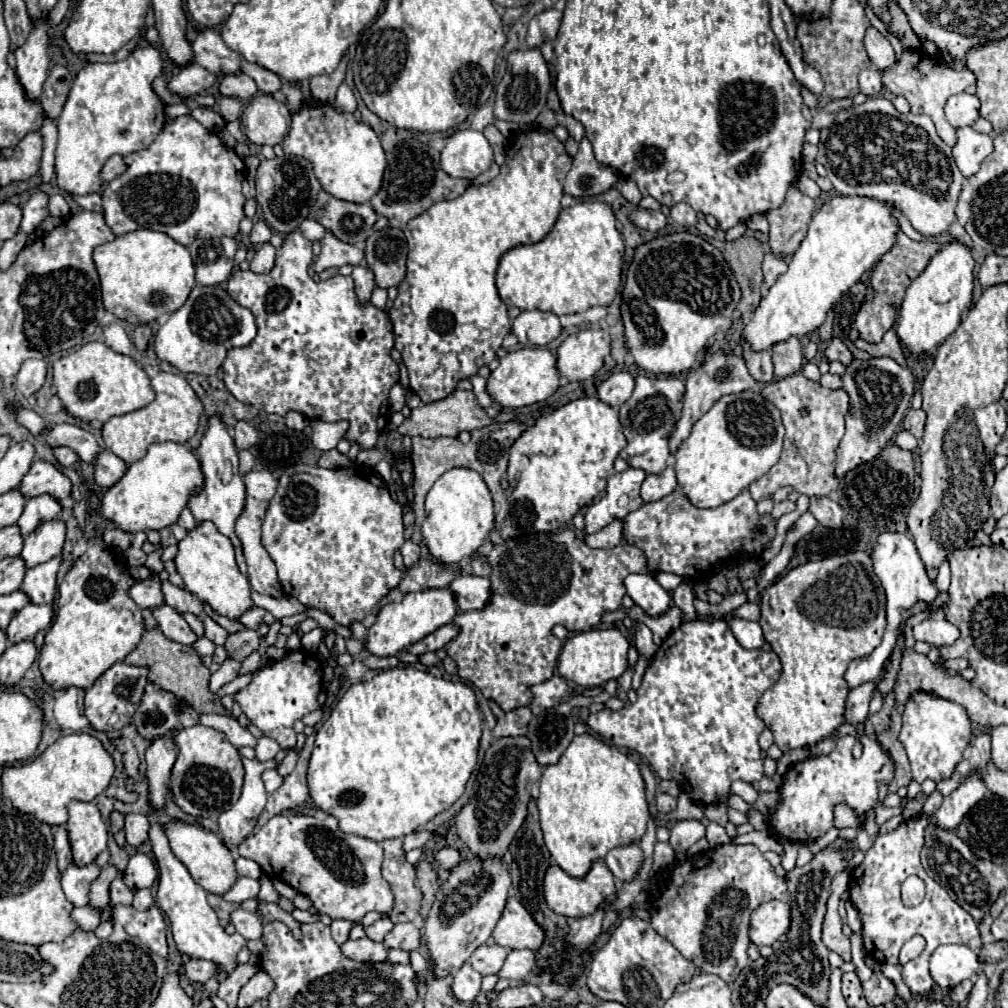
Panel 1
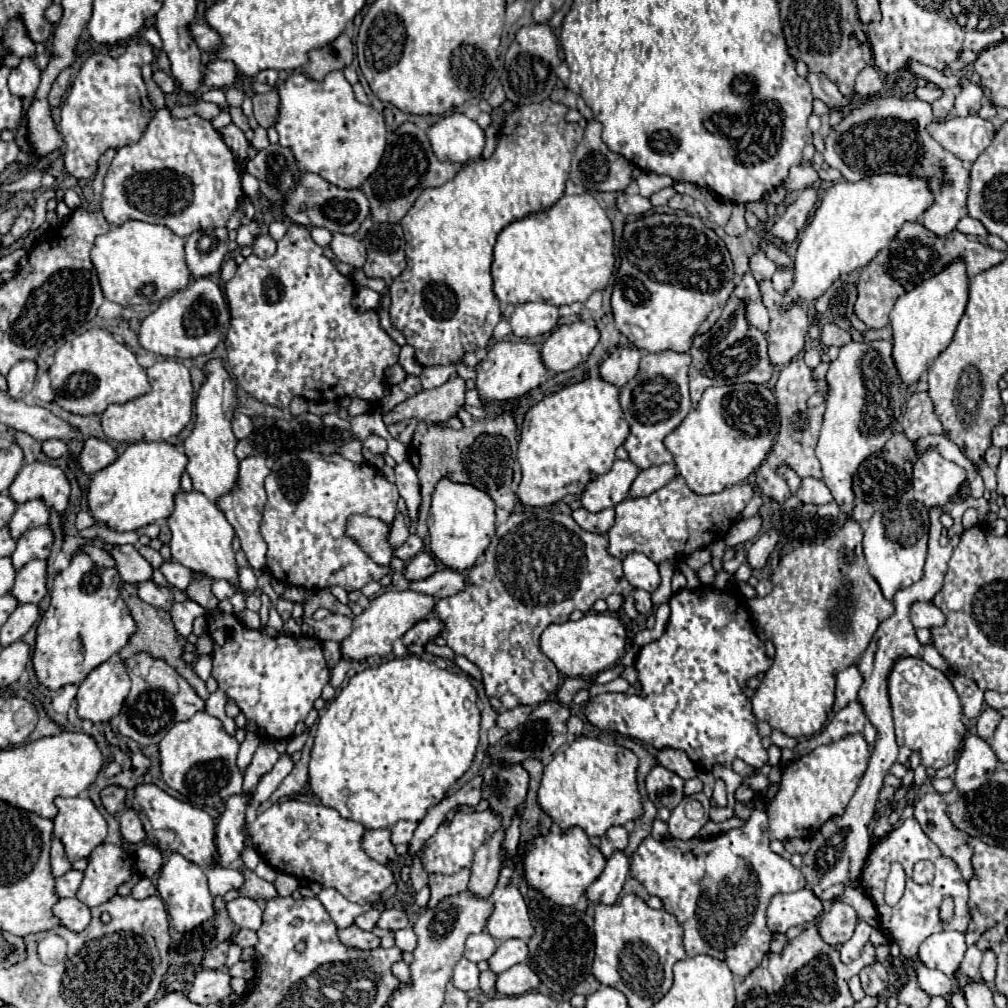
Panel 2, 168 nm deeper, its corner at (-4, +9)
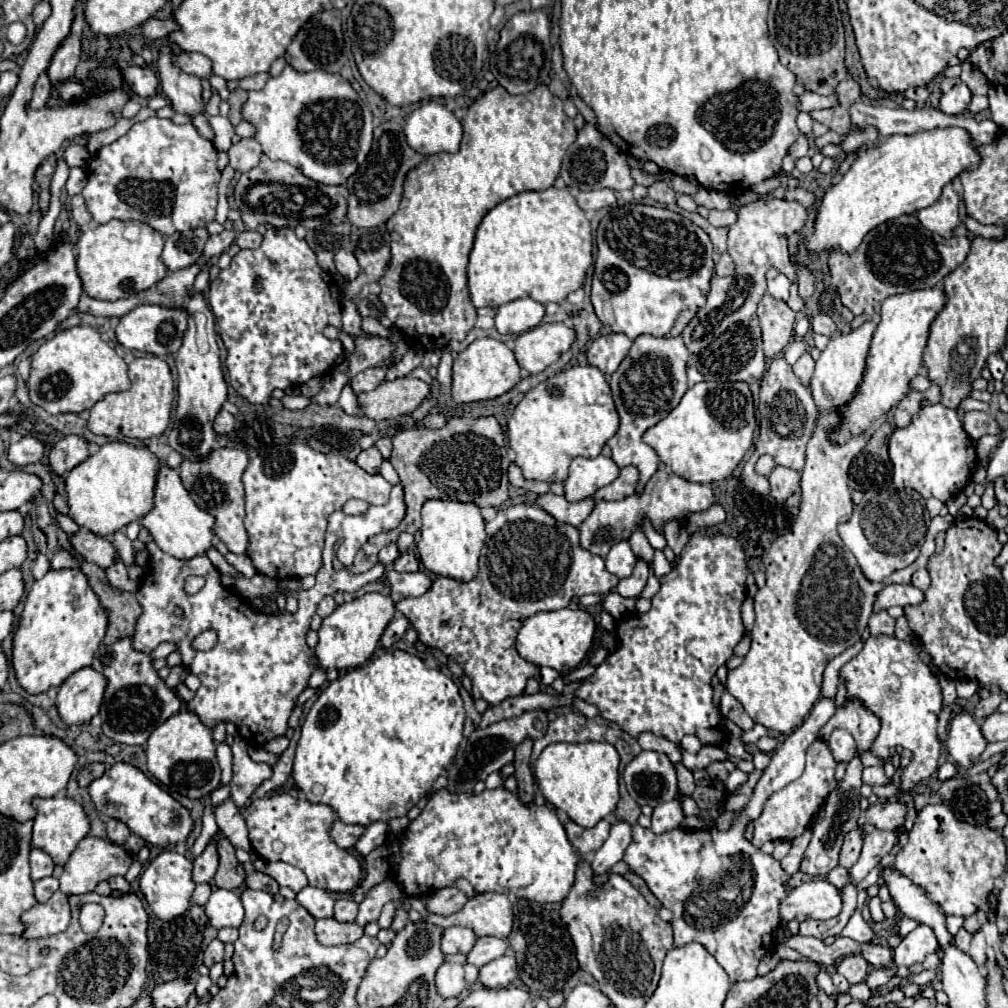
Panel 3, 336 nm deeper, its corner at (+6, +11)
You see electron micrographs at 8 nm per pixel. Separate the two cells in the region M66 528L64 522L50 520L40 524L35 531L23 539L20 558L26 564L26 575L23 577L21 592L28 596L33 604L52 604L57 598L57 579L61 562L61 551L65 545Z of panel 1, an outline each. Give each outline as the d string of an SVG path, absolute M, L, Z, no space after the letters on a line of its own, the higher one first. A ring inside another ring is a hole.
M57 520L40 524L31 534L24 536L23 549L19 556L26 564L26 569L59 556L65 545L65 537L65 524Z
M61 555L54 556L48 562L26 569L21 592L28 596L33 604L52 604L57 598L57 579Z

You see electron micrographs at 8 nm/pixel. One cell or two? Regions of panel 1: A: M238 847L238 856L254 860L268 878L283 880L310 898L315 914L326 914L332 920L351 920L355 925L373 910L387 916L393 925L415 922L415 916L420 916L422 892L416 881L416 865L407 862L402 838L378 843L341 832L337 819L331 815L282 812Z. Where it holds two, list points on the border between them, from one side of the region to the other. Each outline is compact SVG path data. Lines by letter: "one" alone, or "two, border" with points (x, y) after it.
A: two, border (382, 843), (380, 872), (388, 884), (393, 897), (393, 907), (388, 915)

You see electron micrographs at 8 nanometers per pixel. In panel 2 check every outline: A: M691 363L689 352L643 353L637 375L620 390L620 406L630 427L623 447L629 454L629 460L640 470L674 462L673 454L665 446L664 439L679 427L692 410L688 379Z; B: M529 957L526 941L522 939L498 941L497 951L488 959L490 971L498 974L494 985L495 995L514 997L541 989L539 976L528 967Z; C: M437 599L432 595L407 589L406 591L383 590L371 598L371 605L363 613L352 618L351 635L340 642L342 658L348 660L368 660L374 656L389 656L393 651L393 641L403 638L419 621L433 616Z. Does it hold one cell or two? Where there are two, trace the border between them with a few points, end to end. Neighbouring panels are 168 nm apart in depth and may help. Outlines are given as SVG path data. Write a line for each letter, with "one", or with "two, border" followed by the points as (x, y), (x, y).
A: one
B: two, border (526, 963), (517, 963), (498, 974)
C: one

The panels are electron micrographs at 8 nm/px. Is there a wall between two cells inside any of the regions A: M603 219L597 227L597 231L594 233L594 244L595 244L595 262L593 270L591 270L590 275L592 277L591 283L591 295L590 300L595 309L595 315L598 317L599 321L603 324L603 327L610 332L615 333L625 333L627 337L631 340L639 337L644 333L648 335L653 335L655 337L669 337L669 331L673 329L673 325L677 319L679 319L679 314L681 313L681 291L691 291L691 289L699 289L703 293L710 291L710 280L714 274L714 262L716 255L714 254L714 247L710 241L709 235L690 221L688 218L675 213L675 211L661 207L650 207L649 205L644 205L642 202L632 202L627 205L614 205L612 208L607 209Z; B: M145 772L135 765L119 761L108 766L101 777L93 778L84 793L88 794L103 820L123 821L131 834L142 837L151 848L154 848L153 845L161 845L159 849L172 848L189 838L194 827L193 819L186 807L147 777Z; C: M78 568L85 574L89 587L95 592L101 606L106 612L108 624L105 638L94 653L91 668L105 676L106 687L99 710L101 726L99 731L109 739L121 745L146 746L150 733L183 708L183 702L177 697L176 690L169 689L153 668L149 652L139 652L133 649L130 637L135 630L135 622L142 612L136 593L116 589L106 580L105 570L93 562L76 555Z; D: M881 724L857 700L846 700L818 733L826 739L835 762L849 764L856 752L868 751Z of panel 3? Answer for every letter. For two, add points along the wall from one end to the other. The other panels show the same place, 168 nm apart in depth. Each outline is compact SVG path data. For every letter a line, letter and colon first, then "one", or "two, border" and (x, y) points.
A: one
B: one
C: two, border (129, 638), (122, 636), (109, 644), (102, 644)
D: two, border (826, 739), (836, 728), (843, 728), (854, 740), (856, 751)

